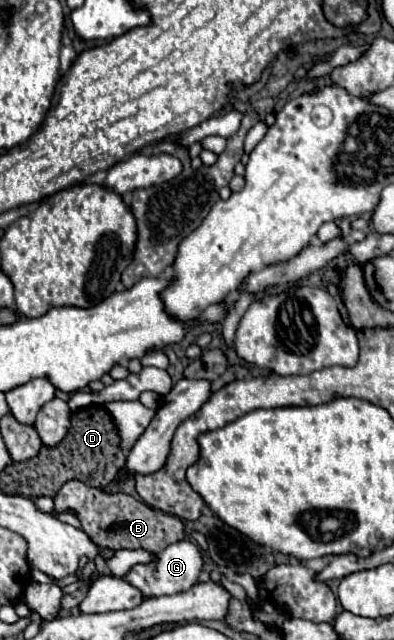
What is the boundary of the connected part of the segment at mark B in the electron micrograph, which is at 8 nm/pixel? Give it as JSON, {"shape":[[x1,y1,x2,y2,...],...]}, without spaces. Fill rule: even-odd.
{"shape":[[67,481,57,497,55,497,55,509,57,511,67,511,73,509,77,519,81,521,83,533,97,545,101,547,111,547,111,549,145,549,151,553,157,553,165,549,171,543,177,543,183,539,183,523,177,517,171,517,161,511,149,509,143,501,137,501,131,495,125,493,105,493,103,489,89,487,81,481],[111,503,119,503,119,511,111,513]]}

